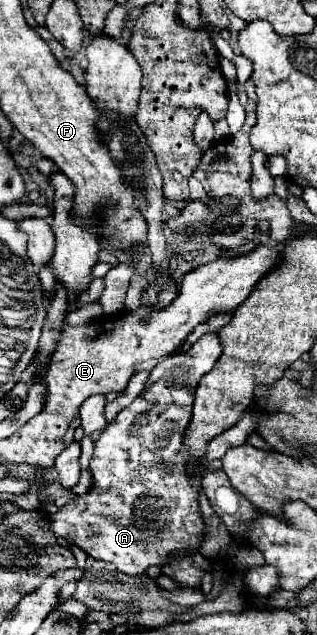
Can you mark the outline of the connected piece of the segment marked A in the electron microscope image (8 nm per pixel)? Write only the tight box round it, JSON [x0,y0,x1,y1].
[50,333,222,577]

